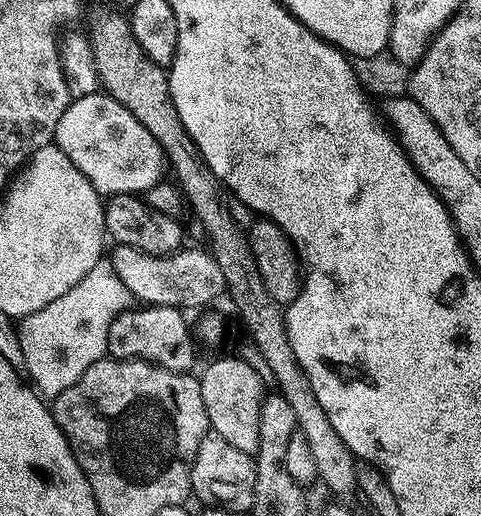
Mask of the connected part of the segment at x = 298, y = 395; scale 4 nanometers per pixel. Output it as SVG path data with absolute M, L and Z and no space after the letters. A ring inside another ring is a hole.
M126 17L107 19L100 24L99 31L95 35L90 35L89 41L91 43L90 57L94 58L99 69L100 87L113 100L117 100L122 106L129 108L129 112L133 112L136 120L151 133L153 140L157 140L157 144L162 148L166 161L169 163L170 171L172 168L175 172L173 178L179 190L185 195L186 205L189 207L189 210L191 206L196 220L203 225L203 230L207 233L208 244L206 243L206 245L209 247L209 251L212 257L215 258L224 277L226 297L231 297L231 302L235 305L235 310L239 313L239 318L243 321L243 326L247 329L247 334L251 337L252 344L255 345L253 347L254 353L263 356L266 363L269 364L269 369L273 372L274 385L277 387L277 392L293 408L298 433L303 434L305 440L309 440L309 448L311 449L313 461L317 464L317 472L319 473L318 481L320 483L324 482L339 497L336 499L343 500L346 494L354 495L356 493L355 468L357 459L351 453L348 446L337 436L337 430L333 428L333 424L329 424L329 416L325 416L325 408L321 408L321 404L317 404L317 396L313 396L313 388L309 388L309 376L305 376L301 364L297 364L297 356L293 356L293 344L289 344L284 307L275 302L273 296L269 296L269 292L265 292L265 284L261 280L261 272L257 268L257 260L251 251L251 243L248 235L231 218L228 203L225 201L225 198L219 195L221 184L215 179L209 167L204 164L203 157L199 155L198 148L191 143L191 138L181 124L181 116L177 116L177 108L171 99L171 83L169 81L168 71L145 56L141 44L137 44L137 40L133 36L131 23Z

